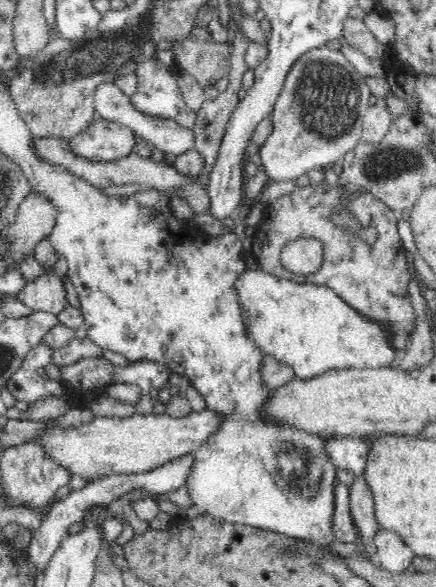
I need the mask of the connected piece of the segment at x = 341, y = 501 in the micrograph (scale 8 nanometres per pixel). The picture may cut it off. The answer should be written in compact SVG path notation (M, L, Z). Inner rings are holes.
M338 480L333 481L334 510L331 517L331 531L343 543L357 543L357 530L351 520L350 488Z

